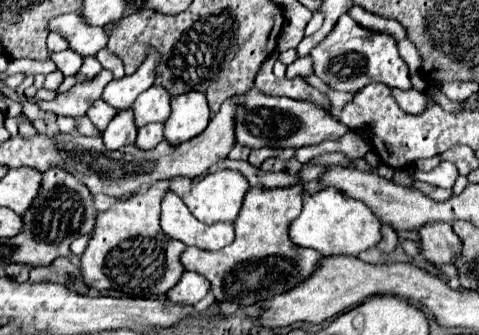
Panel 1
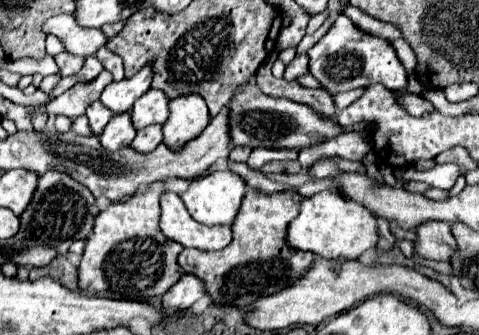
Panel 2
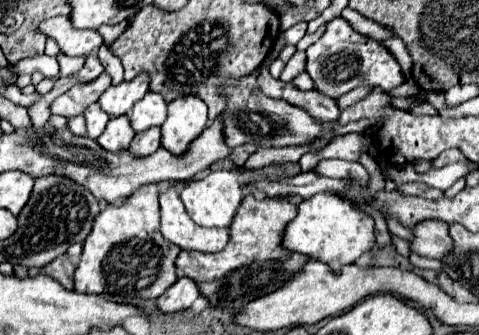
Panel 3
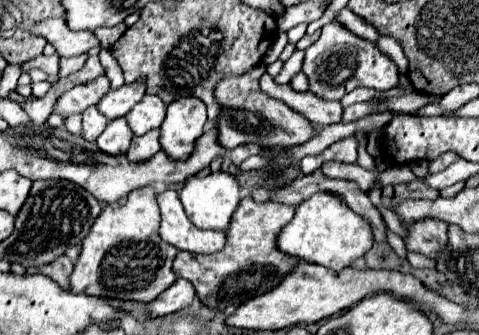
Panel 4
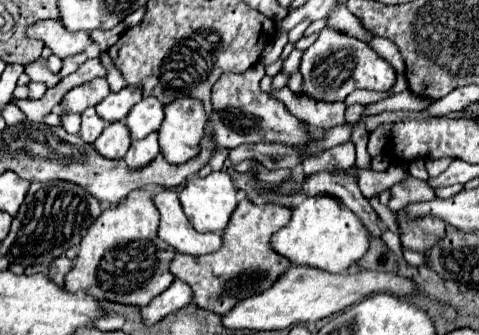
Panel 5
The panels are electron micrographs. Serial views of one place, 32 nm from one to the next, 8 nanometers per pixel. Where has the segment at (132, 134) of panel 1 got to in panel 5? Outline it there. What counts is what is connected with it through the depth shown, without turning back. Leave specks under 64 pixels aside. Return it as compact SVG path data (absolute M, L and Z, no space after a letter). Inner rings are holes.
M122 122L108 124L92 146L96 148L96 152L100 152L100 156L120 160L130 148L130 132Z

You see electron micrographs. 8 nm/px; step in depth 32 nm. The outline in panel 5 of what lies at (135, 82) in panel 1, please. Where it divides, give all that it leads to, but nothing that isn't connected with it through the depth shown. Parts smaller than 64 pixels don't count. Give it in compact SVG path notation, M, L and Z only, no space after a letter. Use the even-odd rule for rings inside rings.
M128 86L120 92L110 92L110 96L106 96L98 106L96 106L96 112L100 114L100 118L108 124L112 122L122 122L130 108L134 104L138 104L138 100L142 98L142 90L136 88L136 86Z

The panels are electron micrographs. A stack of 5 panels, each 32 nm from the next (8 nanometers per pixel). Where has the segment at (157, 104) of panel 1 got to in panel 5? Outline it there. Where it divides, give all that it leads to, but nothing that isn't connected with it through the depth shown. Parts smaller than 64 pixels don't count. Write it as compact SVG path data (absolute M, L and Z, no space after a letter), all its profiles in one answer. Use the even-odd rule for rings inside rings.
M142 98L132 112L126 116L126 128L130 130L132 140L142 140L150 132L156 132L164 120L164 106L154 98Z

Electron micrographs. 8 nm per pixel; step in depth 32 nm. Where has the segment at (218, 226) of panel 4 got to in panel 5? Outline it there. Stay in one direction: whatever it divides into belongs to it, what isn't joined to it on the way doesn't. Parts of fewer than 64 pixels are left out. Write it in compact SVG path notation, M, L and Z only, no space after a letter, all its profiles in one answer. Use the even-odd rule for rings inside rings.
M226 172L190 180L180 192L186 218L198 232L222 232L236 208L236 186Z

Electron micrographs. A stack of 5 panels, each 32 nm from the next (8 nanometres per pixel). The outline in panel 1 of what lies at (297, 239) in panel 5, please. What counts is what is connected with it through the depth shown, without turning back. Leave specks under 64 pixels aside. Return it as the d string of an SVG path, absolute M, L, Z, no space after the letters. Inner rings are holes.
M324 188L318 194L304 196L300 216L290 224L290 240L300 248L318 250L322 256L358 256L380 242L380 220L360 200L348 198L336 188Z

